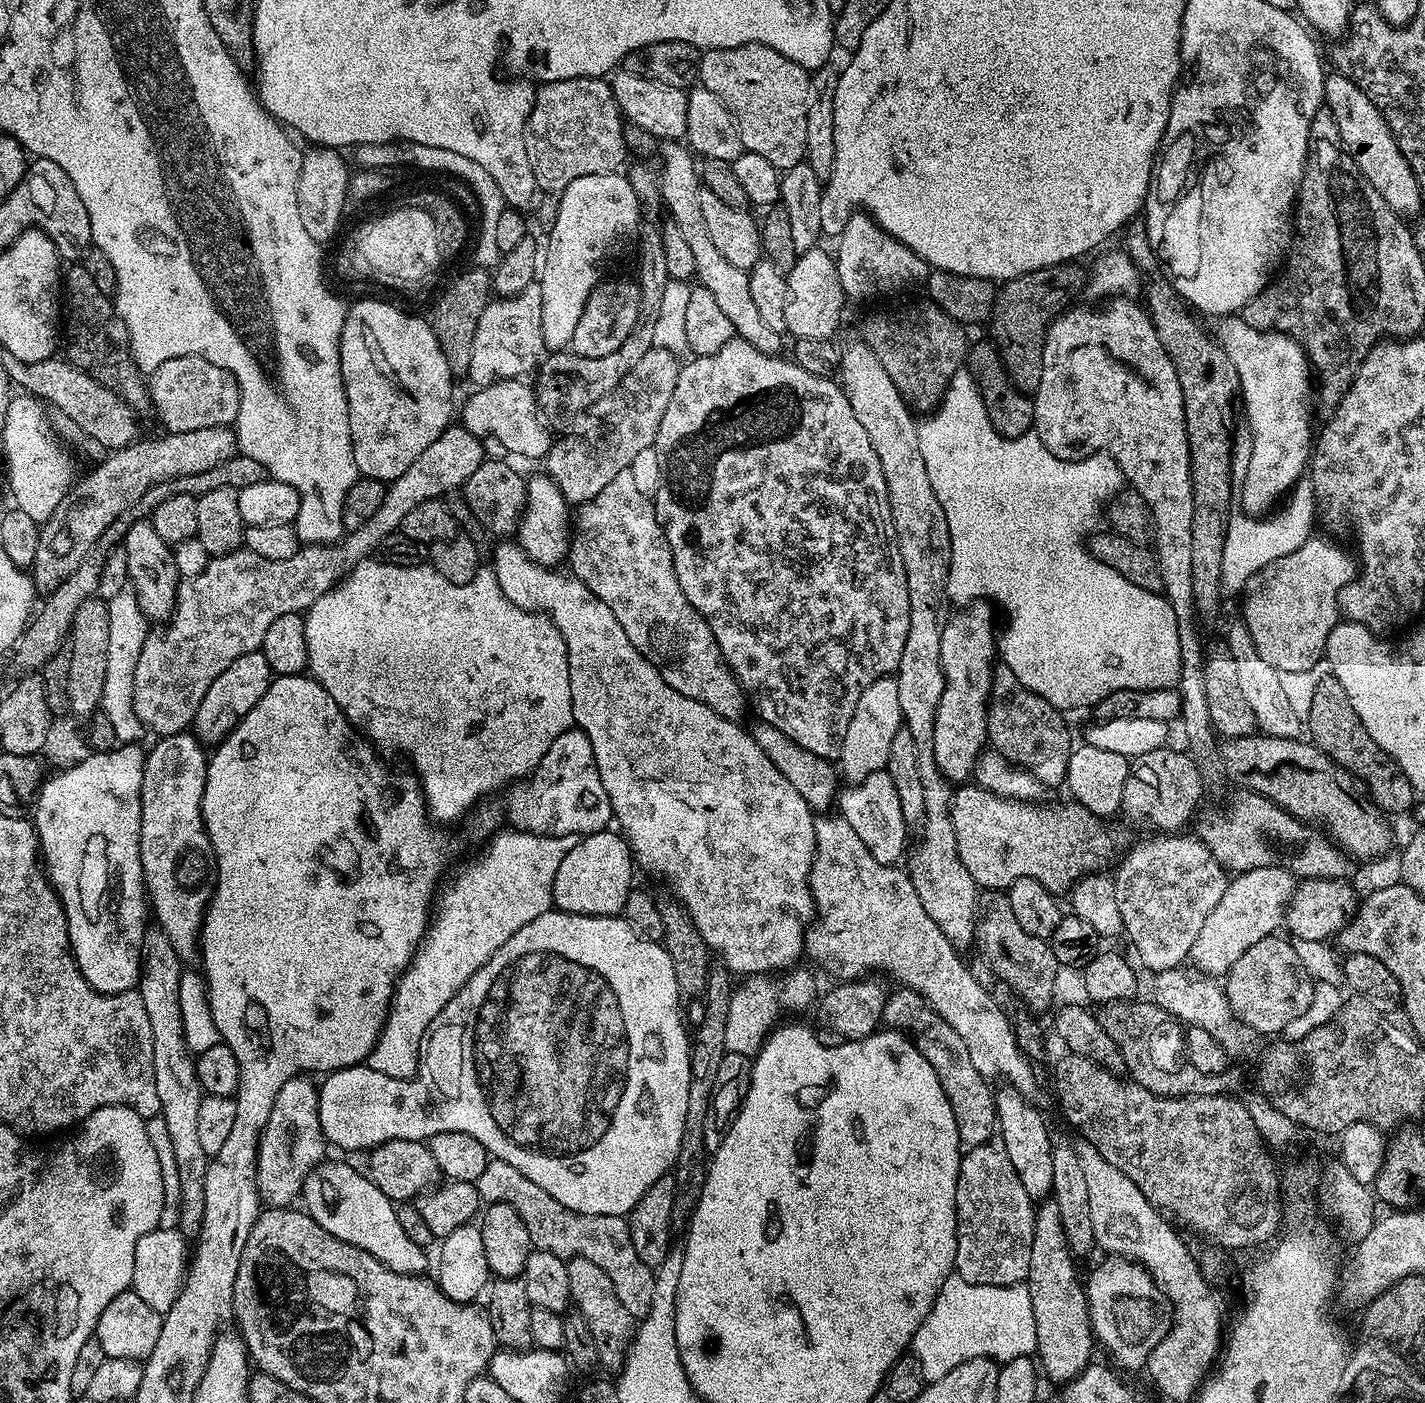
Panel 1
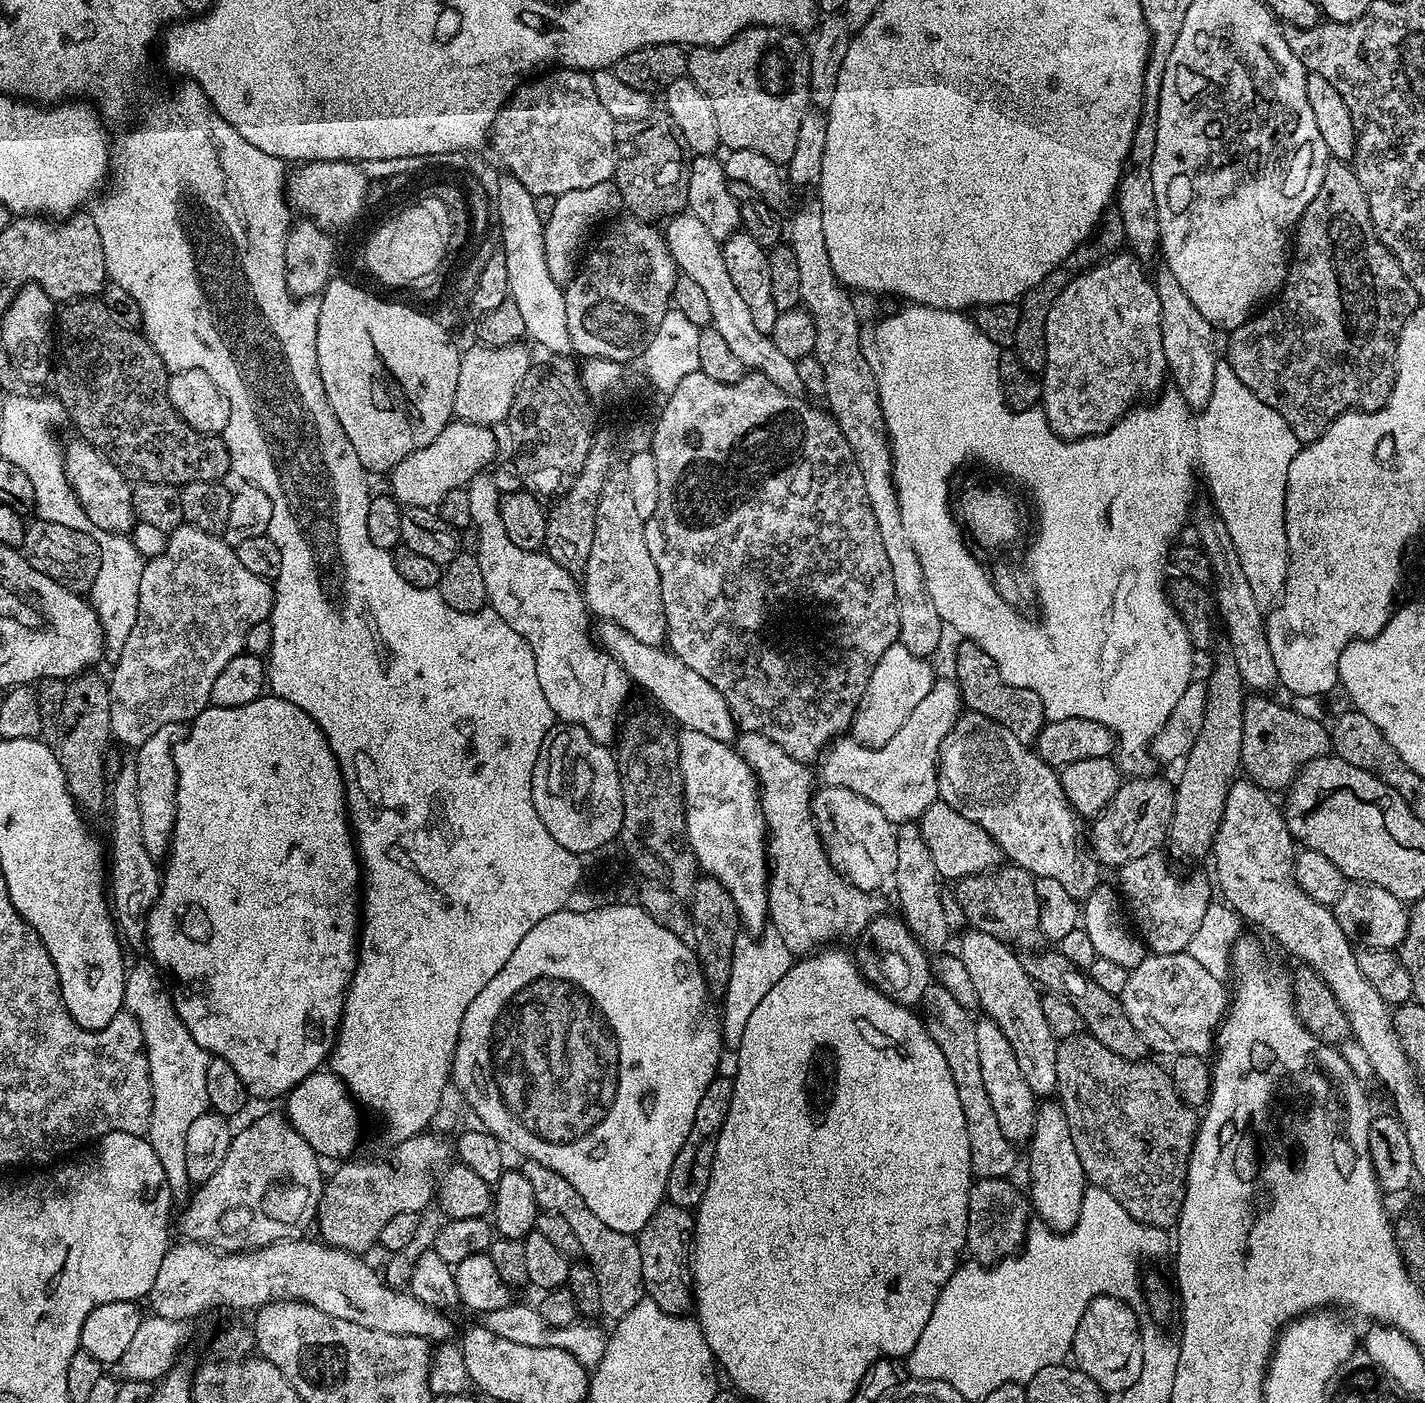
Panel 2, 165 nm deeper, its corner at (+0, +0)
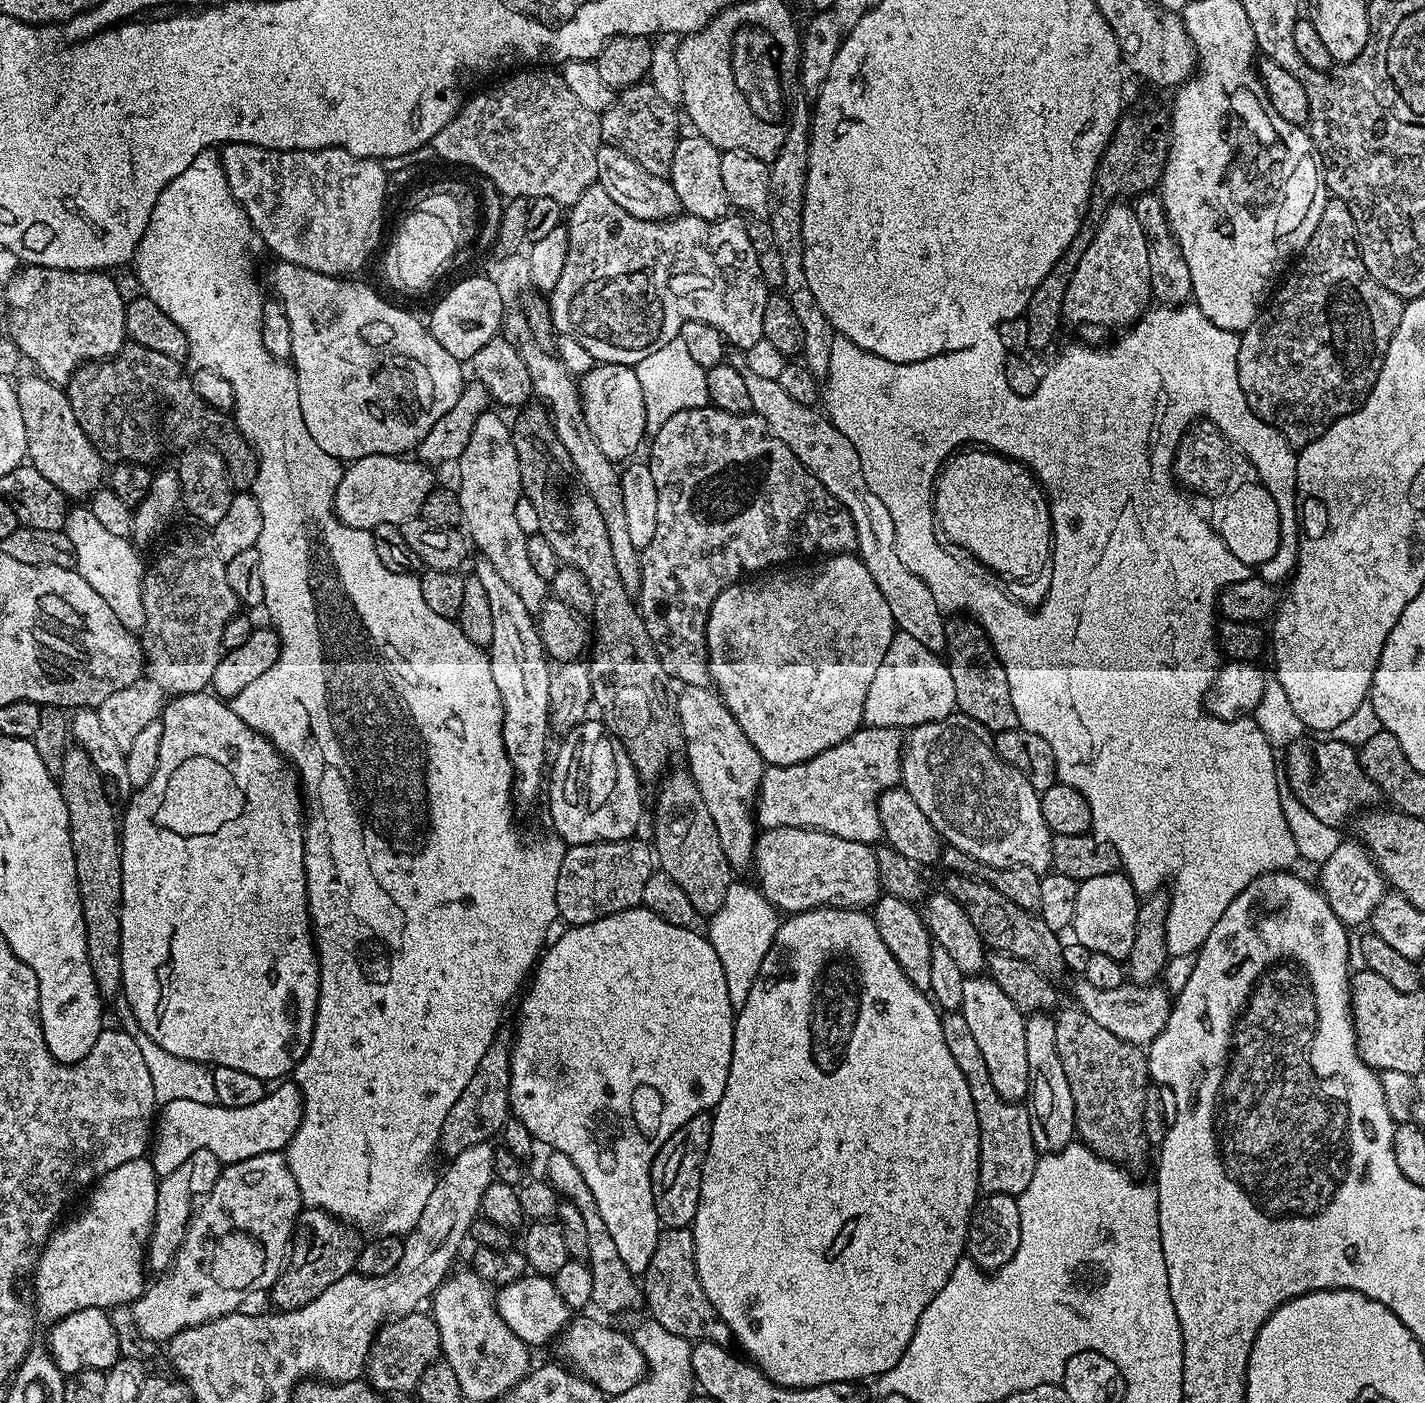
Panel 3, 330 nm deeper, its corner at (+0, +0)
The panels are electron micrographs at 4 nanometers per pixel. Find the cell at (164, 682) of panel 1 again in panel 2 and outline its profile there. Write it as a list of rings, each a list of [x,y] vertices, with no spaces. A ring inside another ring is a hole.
[[[187,522],[178,525],[173,532],[167,533],[167,540],[162,554],[149,559],[144,565],[138,591],[137,622],[134,623],[134,628],[130,631],[126,646],[122,647],[120,656],[114,661],[116,669],[113,670],[112,676],[110,675],[108,680],[108,689],[110,690],[110,726],[112,727],[113,737],[117,741],[120,739],[122,743],[129,744],[129,749],[135,750],[142,746],[142,742],[146,742],[146,738],[150,738],[150,734],[155,734],[158,730],[162,730],[162,726],[191,722],[203,708],[209,707],[212,704],[212,691],[218,674],[222,674],[222,670],[226,670],[226,662],[230,662],[230,658],[239,656],[245,651],[250,629],[258,626],[258,622],[268,620],[271,617],[273,599],[273,585],[265,577],[258,574],[250,574],[250,570],[246,570],[246,566],[242,566],[242,562],[238,560],[235,547],[227,544],[217,533],[196,528]]]

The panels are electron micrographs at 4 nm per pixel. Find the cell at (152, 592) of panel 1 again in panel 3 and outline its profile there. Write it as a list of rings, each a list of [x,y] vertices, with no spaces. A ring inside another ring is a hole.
[[[31,375],[21,381],[19,379],[16,384],[26,431],[27,459],[33,468],[62,490],[69,499],[82,500],[84,496],[89,497],[101,485],[104,461],[74,417],[67,393],[43,376]]]

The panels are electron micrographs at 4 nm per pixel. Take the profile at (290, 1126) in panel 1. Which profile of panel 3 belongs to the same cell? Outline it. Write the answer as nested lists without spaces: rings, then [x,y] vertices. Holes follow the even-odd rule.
[[[267,1152],[266,1154],[258,1154],[254,1158],[246,1158],[242,1162],[223,1165],[220,1170],[218,1182],[214,1182],[214,1186],[209,1190],[208,1195],[199,1201],[192,1221],[188,1224],[184,1240],[180,1243],[180,1249],[171,1257],[172,1269],[157,1284],[149,1283],[141,1296],[130,1304],[132,1313],[134,1314],[134,1322],[138,1322],[140,1333],[151,1340],[167,1342],[171,1340],[174,1334],[178,1334],[190,1326],[205,1324],[211,1320],[229,1316],[230,1313],[237,1311],[243,1305],[240,1303],[251,1292],[260,1292],[263,1288],[264,1291],[271,1289],[272,1285],[276,1283],[277,1278],[280,1277],[281,1268],[286,1263],[286,1257],[290,1251],[290,1241],[296,1226],[296,1219],[299,1218],[301,1211],[302,1201],[300,1199],[300,1191],[298,1190],[298,1182],[294,1182],[294,1174],[290,1170],[284,1152]]]

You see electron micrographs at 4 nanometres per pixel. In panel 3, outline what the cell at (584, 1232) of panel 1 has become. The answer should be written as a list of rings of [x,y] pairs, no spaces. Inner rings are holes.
[[[549,1151],[548,1161],[544,1168],[546,1179],[563,1199],[574,1202],[578,1206],[578,1211],[582,1213],[582,1219],[586,1221],[586,1230],[590,1234],[590,1254],[586,1261],[594,1274],[594,1294],[592,1304],[600,1307],[604,1312],[628,1312],[631,1308],[641,1307],[642,1288],[637,1277],[626,1270],[626,1262],[622,1262],[621,1255],[614,1243],[614,1238],[610,1238],[610,1230],[606,1230],[606,1222],[602,1222],[602,1214],[598,1214],[598,1202],[594,1202],[594,1194],[590,1194],[590,1186],[586,1186],[586,1178],[582,1178],[578,1166],[566,1158],[566,1154]]]

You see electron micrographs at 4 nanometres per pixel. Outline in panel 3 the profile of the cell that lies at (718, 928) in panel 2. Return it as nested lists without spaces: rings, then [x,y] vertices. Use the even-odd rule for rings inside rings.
[[[687,767],[675,768],[663,777],[659,785],[656,825],[652,828],[650,840],[659,871],[670,874],[670,878],[682,886],[697,914],[710,918],[720,909],[722,902],[726,902],[726,890],[730,890],[734,882],[734,869],[722,850],[718,826],[714,826],[714,818],[710,818],[710,810],[706,810],[702,790],[698,790]]]

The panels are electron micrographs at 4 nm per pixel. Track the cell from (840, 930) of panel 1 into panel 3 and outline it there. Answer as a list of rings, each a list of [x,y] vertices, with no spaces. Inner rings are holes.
[[[684,686],[679,689],[676,698],[676,709],[684,735],[683,755],[688,756],[686,767],[692,773],[698,790],[702,790],[702,798],[706,801],[706,810],[710,810],[710,818],[714,818],[714,826],[718,826],[718,838],[722,842],[722,850],[732,863],[733,869],[749,867],[754,856],[754,841],[758,835],[750,805],[757,799],[760,783],[764,777],[765,763],[751,742],[742,734],[742,726],[730,714],[730,710],[720,699],[719,692],[711,687]]]

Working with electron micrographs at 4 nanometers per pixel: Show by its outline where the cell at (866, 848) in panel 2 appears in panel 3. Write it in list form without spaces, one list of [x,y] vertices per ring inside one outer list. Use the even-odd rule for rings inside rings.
[[[765,828],[754,841],[755,883],[772,907],[784,914],[809,912],[811,908],[859,908],[867,909],[875,905],[882,895],[878,862],[873,845],[854,842],[850,838],[840,838],[817,828]]]

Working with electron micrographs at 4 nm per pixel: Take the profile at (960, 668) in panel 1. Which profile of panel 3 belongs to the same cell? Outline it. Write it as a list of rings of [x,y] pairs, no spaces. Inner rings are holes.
[[[867,726],[860,727],[859,730],[850,738],[846,738],[846,742],[838,742],[838,746],[830,746],[830,750],[822,750],[822,754],[818,754],[814,758],[810,758],[801,764],[794,766],[778,766],[777,768],[765,767],[764,777],[760,783],[760,791],[758,799],[754,804],[754,820],[761,829],[765,828],[785,828],[786,826],[794,826],[795,828],[817,828],[823,832],[830,832],[840,838],[850,838],[854,842],[862,842],[863,844],[875,845],[876,839],[879,841],[884,835],[884,827],[880,821],[878,814],[878,804],[880,796],[887,788],[895,788],[901,783],[900,779],[900,757],[904,755],[904,745],[906,736],[901,729],[898,728],[870,728]]]

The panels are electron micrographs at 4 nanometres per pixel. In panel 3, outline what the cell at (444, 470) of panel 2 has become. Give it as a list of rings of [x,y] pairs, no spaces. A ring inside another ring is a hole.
[[[367,456],[351,461],[341,471],[336,487],[334,515],[351,528],[367,528],[383,524],[403,524],[419,517],[426,494],[437,487],[438,480],[431,467],[419,459],[398,456]]]

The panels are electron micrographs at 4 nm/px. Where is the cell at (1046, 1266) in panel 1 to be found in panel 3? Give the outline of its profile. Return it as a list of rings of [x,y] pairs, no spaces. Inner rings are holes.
[[[1047,1011],[1031,1013],[1025,1019],[1026,1059],[1030,1062],[1030,1086],[1026,1107],[1030,1114],[1030,1135],[1034,1137],[1037,1153],[1047,1154],[1062,1150],[1073,1143],[1076,1136],[1076,1111],[1070,1082],[1066,1082],[1066,1069],[1058,1058],[1058,1034],[1055,1015]]]

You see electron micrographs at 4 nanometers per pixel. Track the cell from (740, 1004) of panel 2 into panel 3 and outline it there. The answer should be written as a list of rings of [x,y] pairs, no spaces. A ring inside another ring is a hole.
[[[732,883],[730,890],[726,890],[726,902],[722,902],[720,909],[707,921],[706,929],[708,940],[714,946],[714,954],[718,954],[718,962],[722,962],[726,991],[736,1010],[743,1006],[750,995],[750,986],[754,986],[754,978],[758,978],[762,960],[766,954],[770,954],[770,946],[782,923],[777,909],[760,893],[759,887],[749,884]]]

